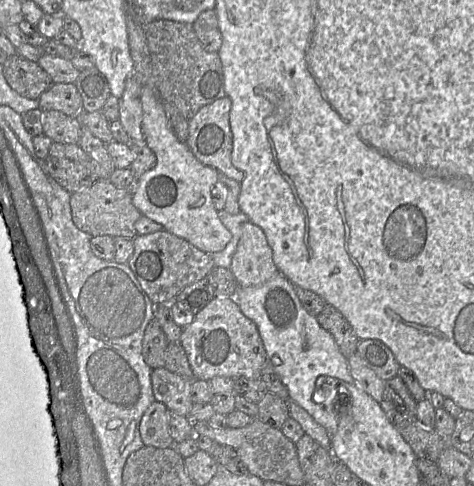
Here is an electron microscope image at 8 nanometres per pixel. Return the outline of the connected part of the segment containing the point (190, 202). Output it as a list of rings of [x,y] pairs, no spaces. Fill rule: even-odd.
[[[147,83],[141,91],[142,130],[148,147],[156,155],[156,165],[141,175],[132,188],[132,200],[143,216],[161,224],[166,231],[185,239],[198,249],[213,254],[222,251],[232,238],[214,206],[212,189],[220,172],[204,165],[187,143],[180,141],[169,123],[165,105]]]

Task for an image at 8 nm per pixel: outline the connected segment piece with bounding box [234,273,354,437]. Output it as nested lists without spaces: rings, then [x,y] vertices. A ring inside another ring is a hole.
[[[281,273],[259,286],[241,287],[235,292],[234,299],[242,313],[251,319],[258,327],[263,341],[267,364],[270,364],[279,375],[288,391],[288,400],[296,402],[322,427],[329,436],[333,436],[339,424],[338,399],[339,389],[325,384],[325,378],[336,378],[346,383],[354,383],[348,366],[348,360],[340,352],[333,336],[320,326],[316,317],[310,315],[297,297],[295,286]]]

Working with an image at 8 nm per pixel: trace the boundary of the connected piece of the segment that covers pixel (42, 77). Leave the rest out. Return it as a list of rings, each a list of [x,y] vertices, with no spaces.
[[[18,54],[7,58],[3,64],[4,77],[20,95],[29,99],[39,99],[53,83],[50,75],[37,61]]]

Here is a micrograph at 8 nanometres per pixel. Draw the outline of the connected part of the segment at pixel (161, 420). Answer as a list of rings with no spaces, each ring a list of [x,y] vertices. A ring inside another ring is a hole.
[[[154,401],[142,416],[139,431],[143,444],[156,448],[174,446],[168,425],[169,409],[159,401]]]

